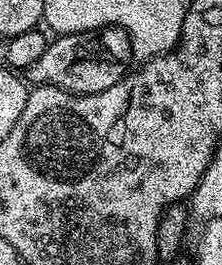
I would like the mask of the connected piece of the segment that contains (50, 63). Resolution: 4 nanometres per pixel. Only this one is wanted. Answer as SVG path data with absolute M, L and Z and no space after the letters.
M107 26L105 30L89 30L86 34L57 35L47 45L44 56L30 66L28 78L31 83L55 86L70 94L95 94L125 78L129 62L132 62L129 35L117 26Z

